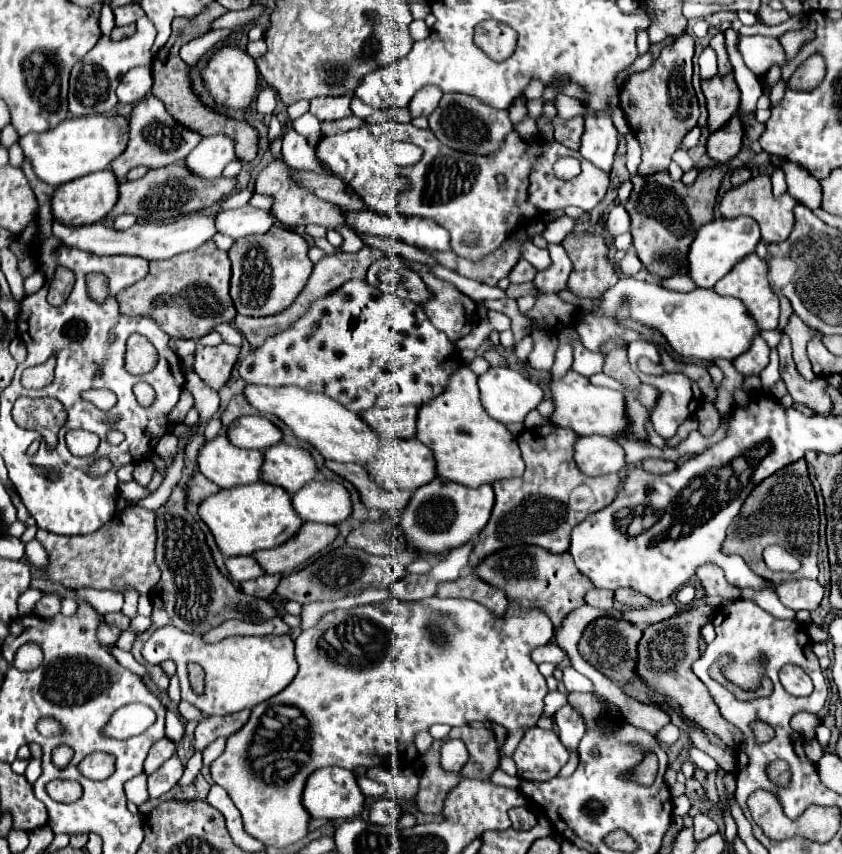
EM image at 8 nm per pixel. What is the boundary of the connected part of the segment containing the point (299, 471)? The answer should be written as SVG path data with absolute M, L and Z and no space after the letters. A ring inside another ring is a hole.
M275 444L263 454L265 460L261 466L261 480L281 486L289 494L295 494L297 488L317 476L317 466L311 454L299 446Z

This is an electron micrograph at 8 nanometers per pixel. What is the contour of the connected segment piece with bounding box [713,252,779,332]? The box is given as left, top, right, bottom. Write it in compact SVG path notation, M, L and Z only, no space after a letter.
M755 252L745 256L743 260L739 260L733 266L733 270L715 284L713 290L717 294L721 294L721 296L739 298L745 304L749 316L757 322L757 328L761 332L763 330L777 330L777 326L779 326L779 298L777 298L777 294L771 290L771 286L767 282L767 264L761 262Z

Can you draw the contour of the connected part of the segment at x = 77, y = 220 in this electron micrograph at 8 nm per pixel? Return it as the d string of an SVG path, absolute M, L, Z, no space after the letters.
M103 170L103 172L87 174L85 178L77 178L73 182L65 182L63 186L59 186L51 196L51 210L55 220L67 226L87 226L105 218L105 214L115 206L117 194L119 194L119 186L113 172Z

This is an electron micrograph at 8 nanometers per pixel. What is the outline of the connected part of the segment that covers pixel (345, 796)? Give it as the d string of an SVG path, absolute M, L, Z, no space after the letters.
M319 768L315 770L303 788L303 806L311 818L327 820L349 820L363 810L363 794L355 782L355 774L345 768Z

